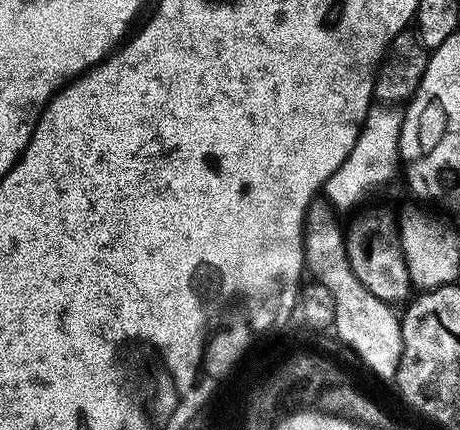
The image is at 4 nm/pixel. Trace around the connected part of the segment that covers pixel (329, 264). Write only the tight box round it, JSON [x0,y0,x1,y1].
[303,199,403,378]

